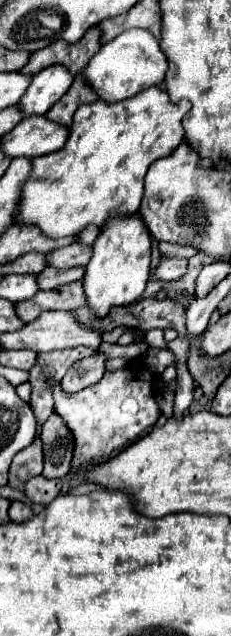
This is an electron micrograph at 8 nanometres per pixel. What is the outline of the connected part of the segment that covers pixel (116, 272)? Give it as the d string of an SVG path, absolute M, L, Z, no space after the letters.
M139 215L111 217L93 247L93 257L85 267L83 291L91 313L97 319L105 319L113 307L125 307L141 297L149 281L151 261L151 235L145 221Z

